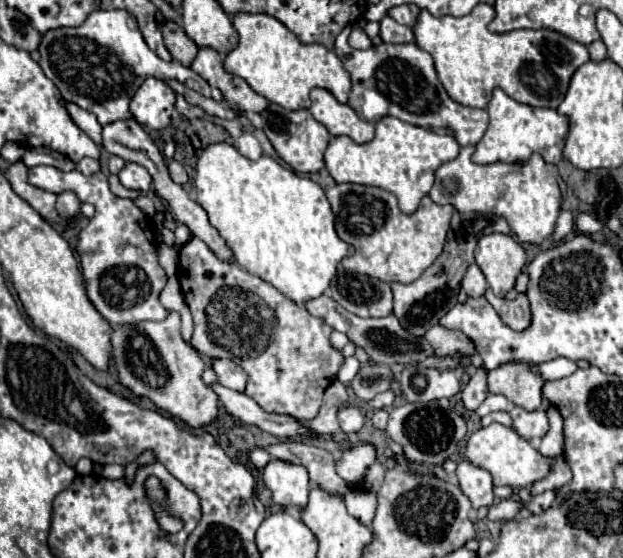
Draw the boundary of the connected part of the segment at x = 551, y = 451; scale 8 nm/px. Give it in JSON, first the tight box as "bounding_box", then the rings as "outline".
{"bounding_box":[538,405,564,457],"outline":[[[550,405],[548,409],[548,421],[550,421],[550,429],[542,437],[542,443],[538,449],[548,457],[556,457],[564,451],[564,433],[562,433],[562,415],[554,405]]]}

